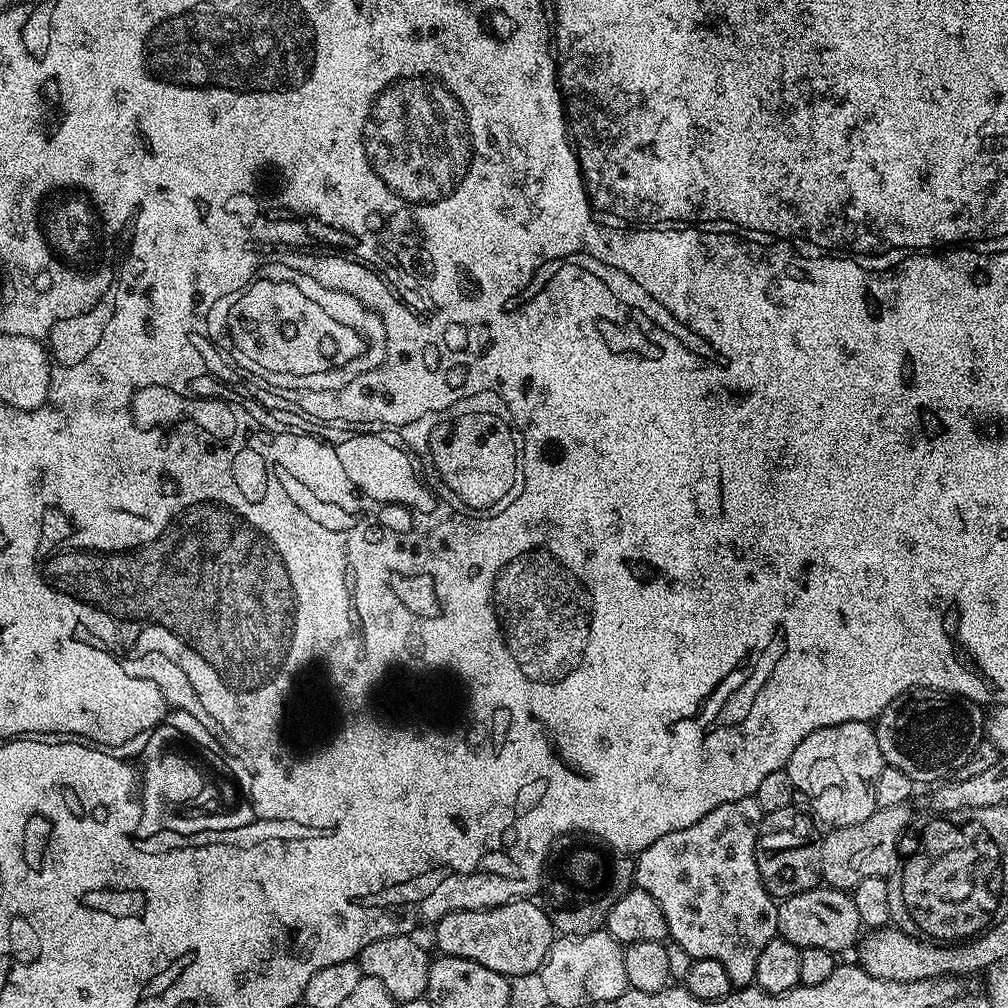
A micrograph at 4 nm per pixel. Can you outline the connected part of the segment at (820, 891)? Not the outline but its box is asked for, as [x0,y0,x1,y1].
[776,886,862,954]

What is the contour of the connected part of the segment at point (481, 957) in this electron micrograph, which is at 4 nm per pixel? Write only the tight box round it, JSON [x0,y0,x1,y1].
[435,898,554,978]

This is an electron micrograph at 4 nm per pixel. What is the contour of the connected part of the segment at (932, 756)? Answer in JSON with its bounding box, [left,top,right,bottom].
[874,690,986,785]

